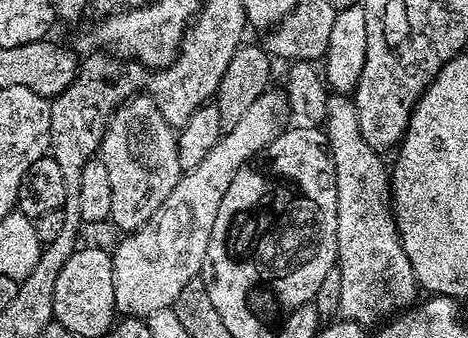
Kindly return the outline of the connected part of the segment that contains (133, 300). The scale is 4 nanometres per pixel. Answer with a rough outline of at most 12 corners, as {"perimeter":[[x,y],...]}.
{"perimeter":[[270,88],[112,251],[115,304],[145,320],[205,267],[231,180],[286,125]]}

